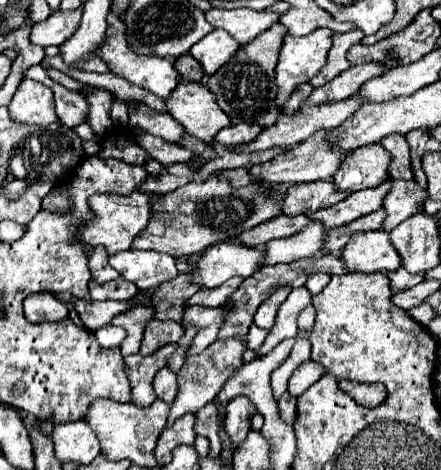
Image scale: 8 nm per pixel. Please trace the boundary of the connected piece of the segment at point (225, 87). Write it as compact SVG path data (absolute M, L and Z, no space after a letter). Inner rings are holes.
M277 23L273 29L267 29L261 33L261 37L255 37L249 45L239 47L239 51L227 61L215 75L209 77L207 87L215 95L217 105L229 115L233 123L237 121L247 121L247 123L259 123L261 127L269 127L277 121L281 115L281 109L275 105L275 65L277 65L277 55L283 45L287 29L285 25Z

